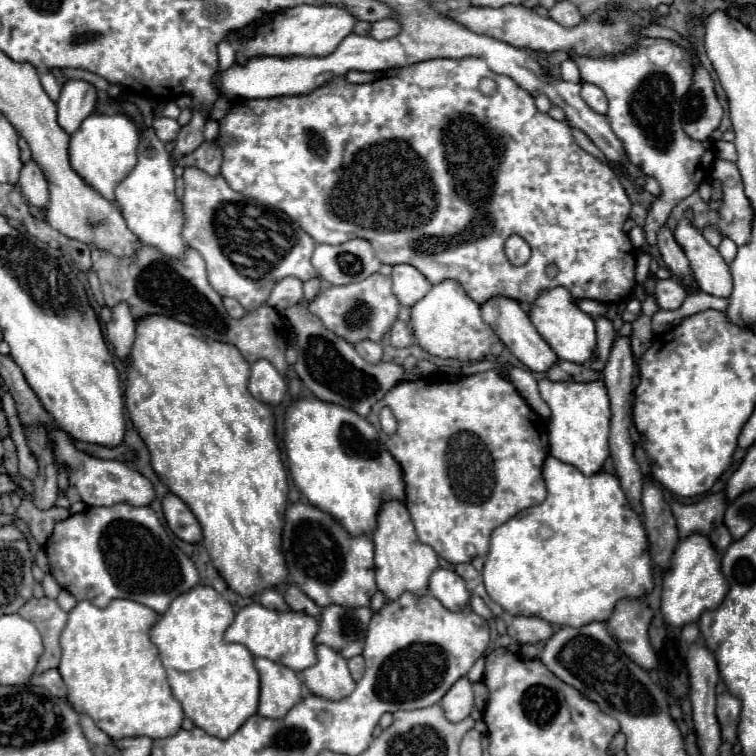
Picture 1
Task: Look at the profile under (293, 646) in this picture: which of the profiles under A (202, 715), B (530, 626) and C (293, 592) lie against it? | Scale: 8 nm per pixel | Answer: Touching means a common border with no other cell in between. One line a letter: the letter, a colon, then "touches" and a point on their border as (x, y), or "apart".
A: touches (236, 644)
B: apart
C: touches (306, 614)

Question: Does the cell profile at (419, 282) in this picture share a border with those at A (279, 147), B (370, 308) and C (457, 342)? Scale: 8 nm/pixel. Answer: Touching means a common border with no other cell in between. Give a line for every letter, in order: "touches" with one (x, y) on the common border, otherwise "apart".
A: touches (417, 270)
B: touches (395, 293)
C: touches (421, 297)

